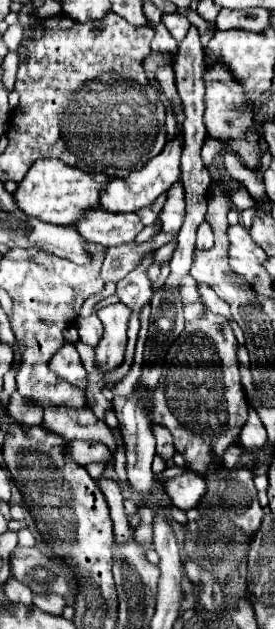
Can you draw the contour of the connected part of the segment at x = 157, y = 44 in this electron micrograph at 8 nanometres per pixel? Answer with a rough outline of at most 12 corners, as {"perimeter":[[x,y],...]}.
{"perimeter":[[146,19],[146,27],[156,33],[152,39],[154,53],[178,49],[164,25]]}

